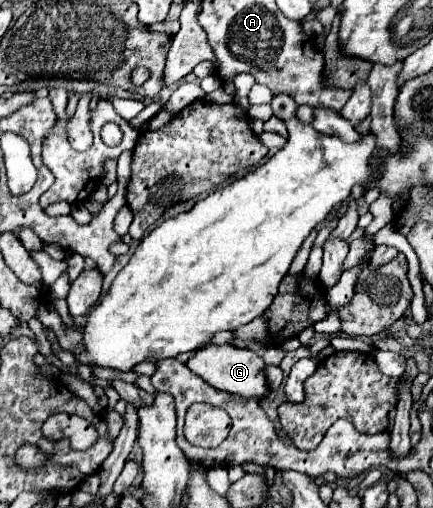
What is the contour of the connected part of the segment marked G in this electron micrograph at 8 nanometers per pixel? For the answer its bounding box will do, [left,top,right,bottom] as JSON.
[186,345,270,401]

